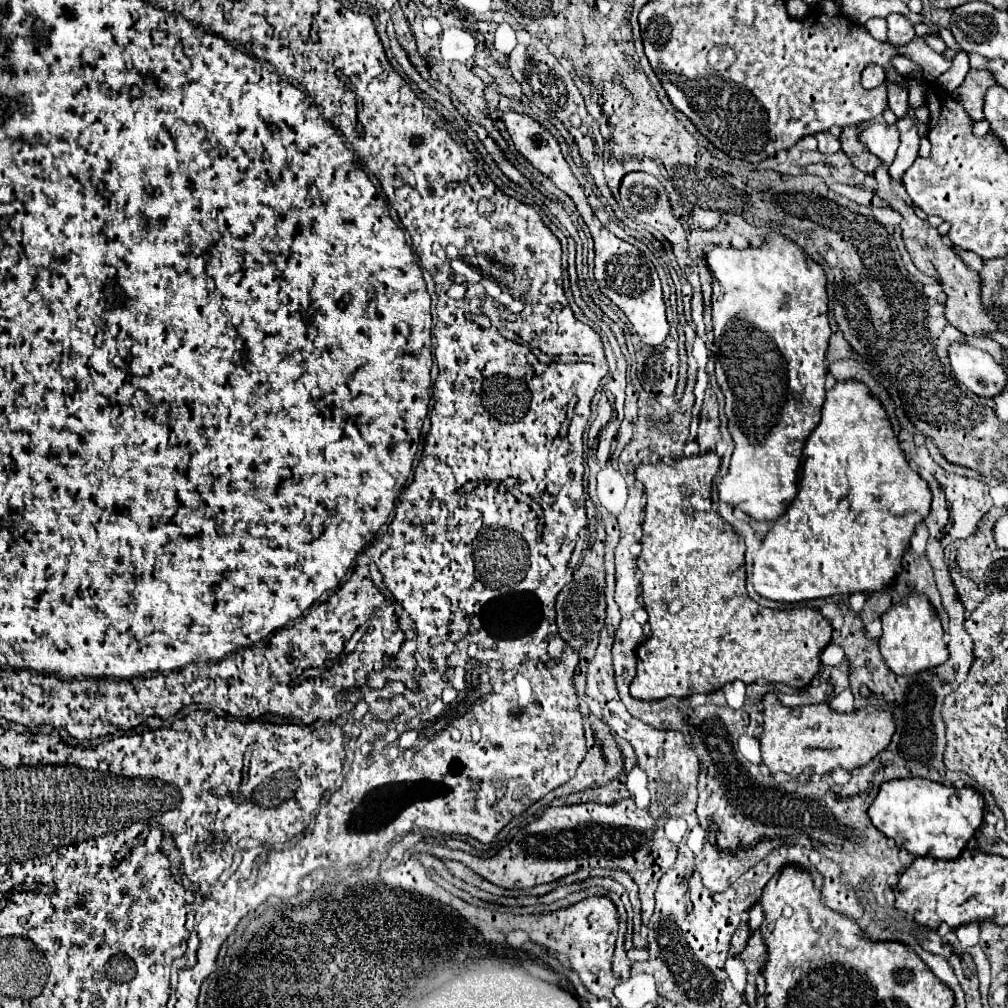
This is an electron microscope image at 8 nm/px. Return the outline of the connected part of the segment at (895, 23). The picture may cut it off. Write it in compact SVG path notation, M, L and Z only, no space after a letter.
M898 13L888 15L886 21L888 21L888 41L894 47L908 45L908 41L912 41L912 37L916 35L914 29L912 29L912 23Z

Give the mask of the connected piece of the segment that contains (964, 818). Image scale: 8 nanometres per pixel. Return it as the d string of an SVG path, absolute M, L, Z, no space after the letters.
M894 779L880 785L868 815L878 831L916 857L956 859L982 823L984 799L970 787L944 787L928 779Z

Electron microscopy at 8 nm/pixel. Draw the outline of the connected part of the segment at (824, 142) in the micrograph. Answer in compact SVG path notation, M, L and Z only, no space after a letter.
M820 133L816 137L818 141L818 151L820 153L838 153L840 151L840 141L834 139L830 133Z

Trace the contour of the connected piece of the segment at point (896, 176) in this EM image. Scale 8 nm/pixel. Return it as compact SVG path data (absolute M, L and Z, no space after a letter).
M910 117L898 119L896 127L900 131L900 147L898 147L898 155L894 159L894 163L888 167L888 173L894 181L902 181L902 175L906 173L906 169L914 163L914 159L918 157L918 149L920 149L920 137L916 133L916 125Z

